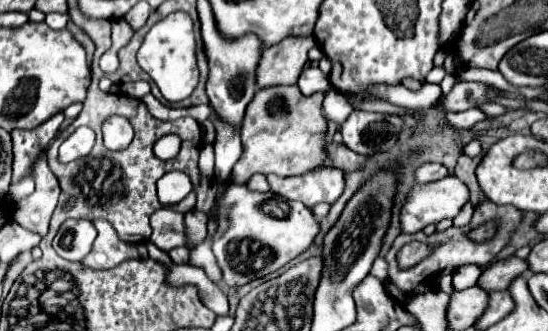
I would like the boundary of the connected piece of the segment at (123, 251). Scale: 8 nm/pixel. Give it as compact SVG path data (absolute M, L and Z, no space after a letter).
M105 220L95 222L97 238L91 252L85 256L83 264L89 268L115 268L130 259L147 259L147 246L142 243L122 241L113 226Z

